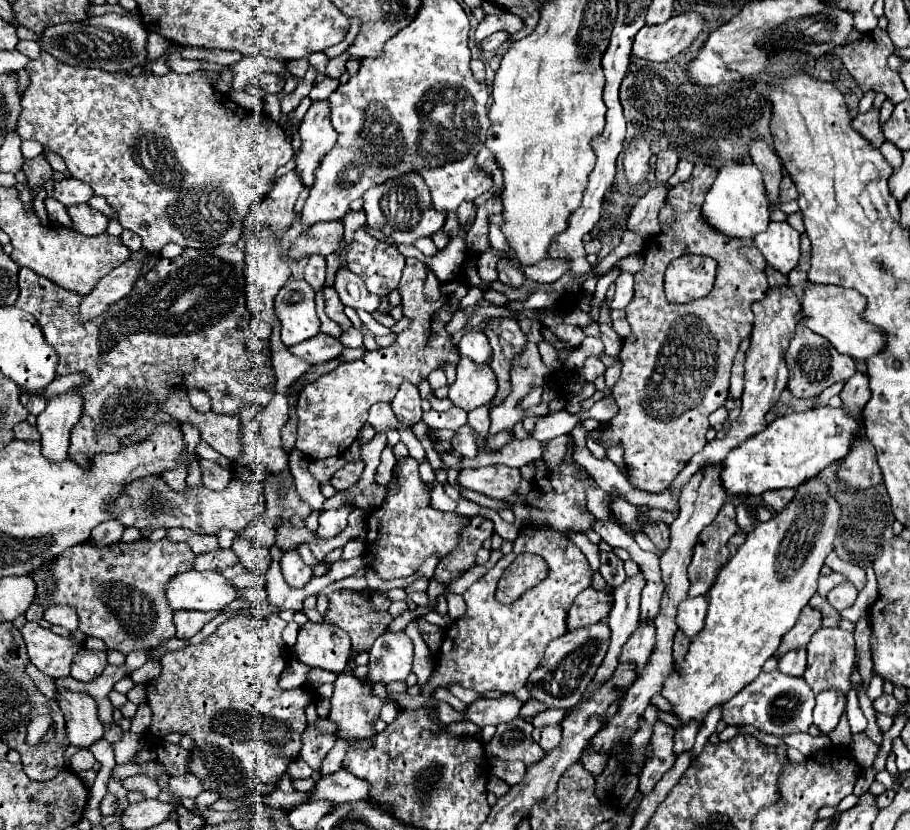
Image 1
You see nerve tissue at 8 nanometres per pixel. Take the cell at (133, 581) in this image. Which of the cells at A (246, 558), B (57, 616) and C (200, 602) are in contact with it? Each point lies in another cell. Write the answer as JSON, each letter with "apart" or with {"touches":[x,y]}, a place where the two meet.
{"A":"apart","B":{"touches":[70,607]},"C":{"touches":[165,587]}}

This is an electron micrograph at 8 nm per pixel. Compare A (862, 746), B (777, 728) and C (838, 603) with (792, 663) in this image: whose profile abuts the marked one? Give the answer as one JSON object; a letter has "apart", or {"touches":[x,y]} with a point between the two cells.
{"A":"apart","B":{"touches":[788,674]},"C":"apart"}

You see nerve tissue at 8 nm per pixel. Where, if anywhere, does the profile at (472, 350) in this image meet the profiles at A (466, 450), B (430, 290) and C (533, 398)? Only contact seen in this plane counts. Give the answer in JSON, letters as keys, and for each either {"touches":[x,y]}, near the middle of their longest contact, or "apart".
{"A":"apart","B":"apart","C":"apart"}

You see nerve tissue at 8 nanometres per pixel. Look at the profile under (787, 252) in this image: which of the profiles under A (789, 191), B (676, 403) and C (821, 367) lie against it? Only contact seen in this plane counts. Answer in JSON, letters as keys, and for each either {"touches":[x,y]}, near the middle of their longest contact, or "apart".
{"A":"apart","B":{"touches":[759,252]},"C":"apart"}

